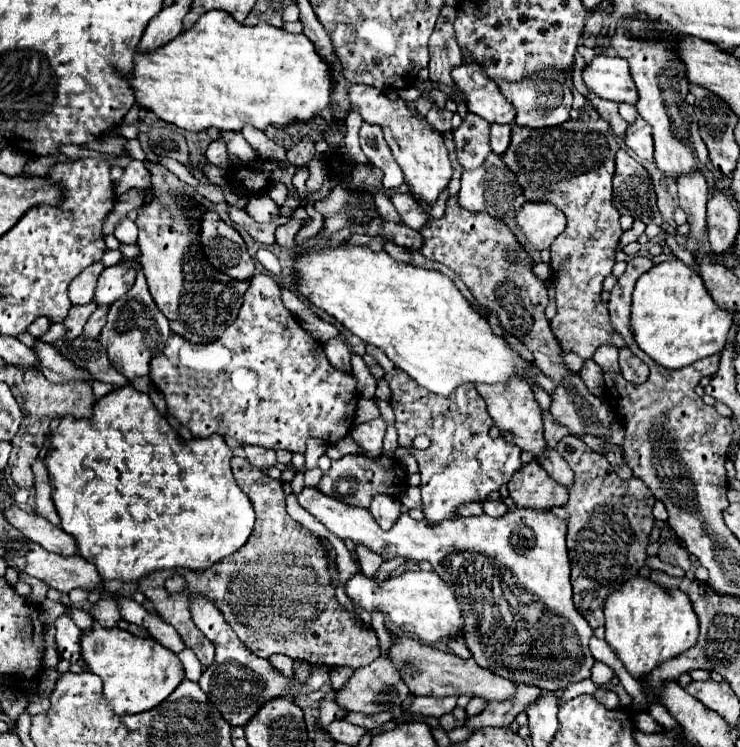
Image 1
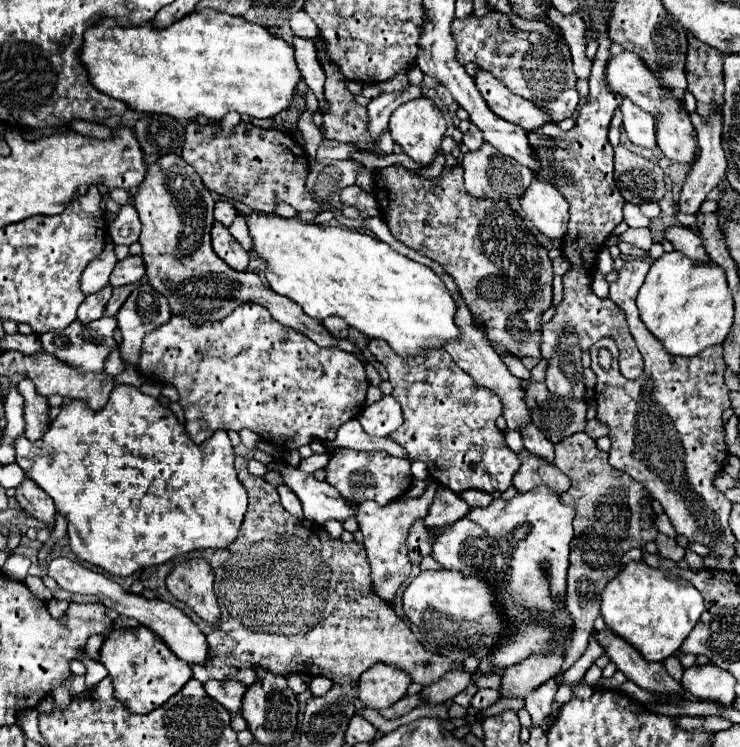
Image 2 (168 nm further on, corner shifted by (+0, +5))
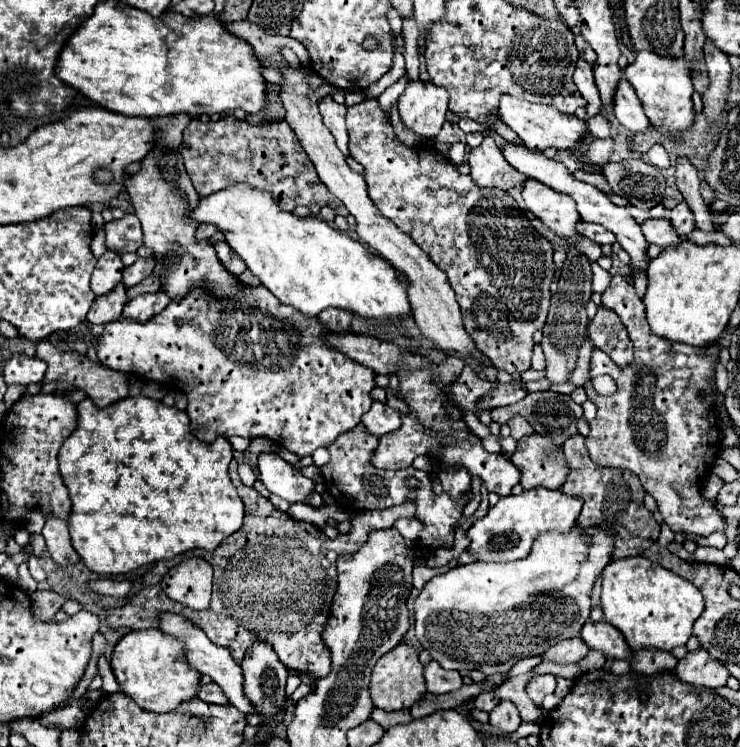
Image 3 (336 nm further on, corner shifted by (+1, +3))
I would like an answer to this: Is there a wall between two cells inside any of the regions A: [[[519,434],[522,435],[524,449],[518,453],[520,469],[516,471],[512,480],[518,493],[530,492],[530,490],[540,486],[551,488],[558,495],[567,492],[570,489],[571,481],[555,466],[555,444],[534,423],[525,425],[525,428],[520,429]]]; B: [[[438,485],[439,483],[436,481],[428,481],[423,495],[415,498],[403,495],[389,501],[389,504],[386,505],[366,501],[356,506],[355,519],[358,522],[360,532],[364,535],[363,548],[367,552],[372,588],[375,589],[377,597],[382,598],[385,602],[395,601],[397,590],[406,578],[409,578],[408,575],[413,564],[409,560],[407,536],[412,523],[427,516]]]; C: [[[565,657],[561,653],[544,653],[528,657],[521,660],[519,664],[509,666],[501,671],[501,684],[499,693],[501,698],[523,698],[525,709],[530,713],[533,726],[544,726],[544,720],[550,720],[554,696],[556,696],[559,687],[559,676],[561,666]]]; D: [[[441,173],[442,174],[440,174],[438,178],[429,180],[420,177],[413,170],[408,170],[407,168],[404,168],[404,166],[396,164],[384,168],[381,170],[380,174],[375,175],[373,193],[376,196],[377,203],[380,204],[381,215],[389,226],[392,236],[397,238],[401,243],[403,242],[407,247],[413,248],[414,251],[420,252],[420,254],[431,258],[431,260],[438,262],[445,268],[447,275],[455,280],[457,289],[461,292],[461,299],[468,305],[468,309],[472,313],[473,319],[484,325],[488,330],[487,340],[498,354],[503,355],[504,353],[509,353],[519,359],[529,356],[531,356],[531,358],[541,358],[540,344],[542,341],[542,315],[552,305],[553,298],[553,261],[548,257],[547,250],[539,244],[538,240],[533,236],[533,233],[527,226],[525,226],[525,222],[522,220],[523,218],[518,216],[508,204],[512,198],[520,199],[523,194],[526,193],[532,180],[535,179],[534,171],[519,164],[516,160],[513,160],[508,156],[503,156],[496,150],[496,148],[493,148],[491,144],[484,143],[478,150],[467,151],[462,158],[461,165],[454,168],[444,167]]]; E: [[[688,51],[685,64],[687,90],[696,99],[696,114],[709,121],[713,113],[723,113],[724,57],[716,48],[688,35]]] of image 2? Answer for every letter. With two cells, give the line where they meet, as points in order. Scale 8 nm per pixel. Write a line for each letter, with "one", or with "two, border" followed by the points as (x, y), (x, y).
A: two, border (524, 449), (539, 457), (554, 463)
B: one
C: two, border (557, 678), (551, 677), (547, 679), (530, 691), (524, 699)
D: two, border (461, 165), (463, 186), (471, 195), (504, 200), (507, 203)
E: one

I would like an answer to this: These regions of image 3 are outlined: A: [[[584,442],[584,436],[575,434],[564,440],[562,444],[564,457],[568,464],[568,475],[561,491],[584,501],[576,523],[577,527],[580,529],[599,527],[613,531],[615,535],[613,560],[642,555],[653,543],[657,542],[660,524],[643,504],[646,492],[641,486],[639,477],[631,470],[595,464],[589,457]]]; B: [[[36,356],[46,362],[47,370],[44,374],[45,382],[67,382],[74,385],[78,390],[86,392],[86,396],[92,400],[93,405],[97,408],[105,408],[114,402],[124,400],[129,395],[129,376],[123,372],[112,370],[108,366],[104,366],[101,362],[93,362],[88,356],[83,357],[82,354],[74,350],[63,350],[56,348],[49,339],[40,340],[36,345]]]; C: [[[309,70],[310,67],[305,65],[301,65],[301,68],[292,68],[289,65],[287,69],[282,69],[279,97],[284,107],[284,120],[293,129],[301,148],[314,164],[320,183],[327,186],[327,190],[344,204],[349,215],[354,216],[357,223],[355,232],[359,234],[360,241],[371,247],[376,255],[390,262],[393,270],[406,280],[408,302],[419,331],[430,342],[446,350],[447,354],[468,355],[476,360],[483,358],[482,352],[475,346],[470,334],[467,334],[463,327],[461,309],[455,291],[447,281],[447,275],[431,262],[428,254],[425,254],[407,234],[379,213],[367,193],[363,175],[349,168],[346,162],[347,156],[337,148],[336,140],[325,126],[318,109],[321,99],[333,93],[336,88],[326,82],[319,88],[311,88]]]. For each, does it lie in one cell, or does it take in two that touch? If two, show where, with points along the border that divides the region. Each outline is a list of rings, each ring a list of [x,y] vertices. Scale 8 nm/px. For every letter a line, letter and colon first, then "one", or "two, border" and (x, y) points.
A: one
B: one
C: one

